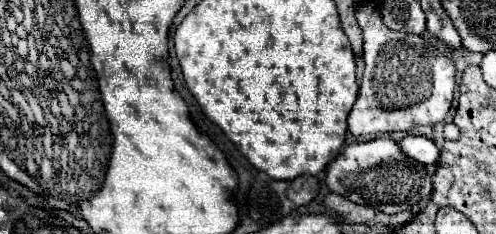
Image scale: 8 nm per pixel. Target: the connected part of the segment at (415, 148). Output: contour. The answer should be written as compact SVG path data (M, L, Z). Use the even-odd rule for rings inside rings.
M406 136L404 140L400 140L400 146L402 150L406 150L408 158L422 162L422 164L434 164L440 156L436 142L424 136Z

